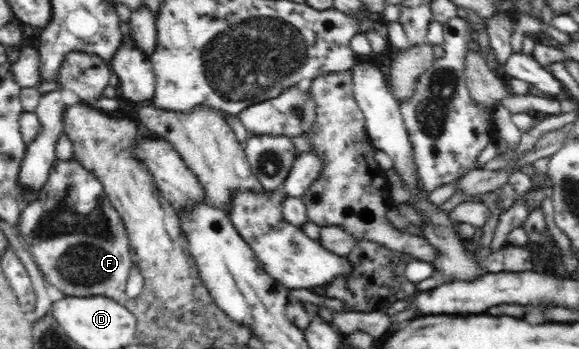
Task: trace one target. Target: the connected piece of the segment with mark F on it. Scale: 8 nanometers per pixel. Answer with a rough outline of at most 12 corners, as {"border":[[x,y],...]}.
{"border":[[54,160],[23,247],[65,296],[125,303],[133,251],[102,183]]}

